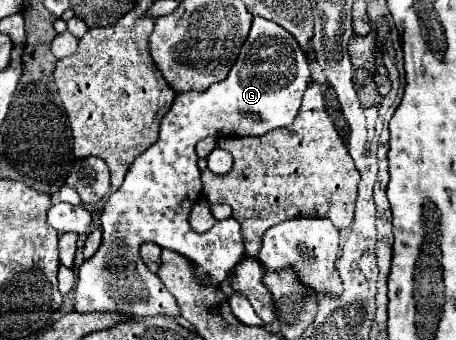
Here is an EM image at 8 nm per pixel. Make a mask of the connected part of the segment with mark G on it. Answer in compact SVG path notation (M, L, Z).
M253 17L253 25L251 25L251 31L249 31L249 37L247 37L247 41L243 43L241 53L239 53L237 61L233 63L229 75L227 75L223 81L211 85L207 91L187 91L187 93L179 93L179 95L175 97L171 109L169 109L169 111L163 115L163 119L161 119L161 125L159 125L159 139L157 139L157 141L155 141L145 153L141 153L141 155L131 163L131 167L129 167L129 171L127 171L127 175L125 175L123 185L121 185L117 191L113 191L111 197L107 199L105 209L103 209L103 215L101 215L103 243L101 243L99 251L97 251L89 261L85 261L85 263L79 267L79 273L77 273L77 283L75 283L75 311L79 311L79 313L91 313L91 311L119 311L119 313L133 315L135 319L148 316L154 317L157 315L165 315L169 317L180 316L181 311L179 307L177 307L177 303L175 303L175 297L163 287L161 279L159 279L156 274L149 271L149 269L145 269L145 265L143 265L143 261L141 261L141 257L139 257L139 247L141 247L143 243L147 243L147 241L151 241L151 243L159 243L159 245L165 247L165 249L171 249L171 251L175 251L175 253L185 255L189 261L193 261L193 263L199 267L199 269L195 269L197 273L203 273L203 277L211 277L211 283L213 283L213 285L219 285L219 283L221 283L221 281L223 281L223 279L225 279L225 277L227 277L227 275L229 275L229 273L241 263L241 261L243 261L243 257L245 257L245 247L243 247L240 231L241 225L239 225L239 222L233 217L217 221L208 233L195 233L195 231L191 229L191 225L189 225L189 211L191 211L193 203L201 197L201 191L203 191L203 187L201 187L201 171L199 171L199 167L197 167L195 143L197 143L199 139L203 139L203 137L261 137L261 135L265 135L265 133L271 131L271 129L277 129L277 127L289 127L289 125L293 123L297 111L299 111L301 97L303 97L303 93L305 93L307 87L309 87L309 61L307 61L307 55L303 53L303 49L299 47L299 43L295 41L295 37L293 37L291 33L287 33L283 27L279 27L277 23L271 23L269 19Z

